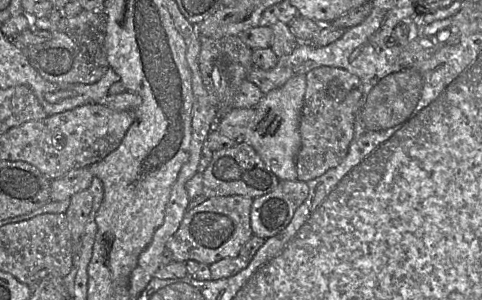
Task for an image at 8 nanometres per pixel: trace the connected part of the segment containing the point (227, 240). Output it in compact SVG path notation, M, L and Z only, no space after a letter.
M241 195L208 198L197 207L186 211L180 227L167 242L175 260L196 260L211 265L223 258L239 256L244 244L253 236L251 207L253 199Z

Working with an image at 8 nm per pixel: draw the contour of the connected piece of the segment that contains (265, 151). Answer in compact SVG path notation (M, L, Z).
M296 75L282 87L264 94L253 107L255 113L243 137L242 142L251 145L280 180L297 179L297 156L301 147L300 117L305 91L305 75Z

